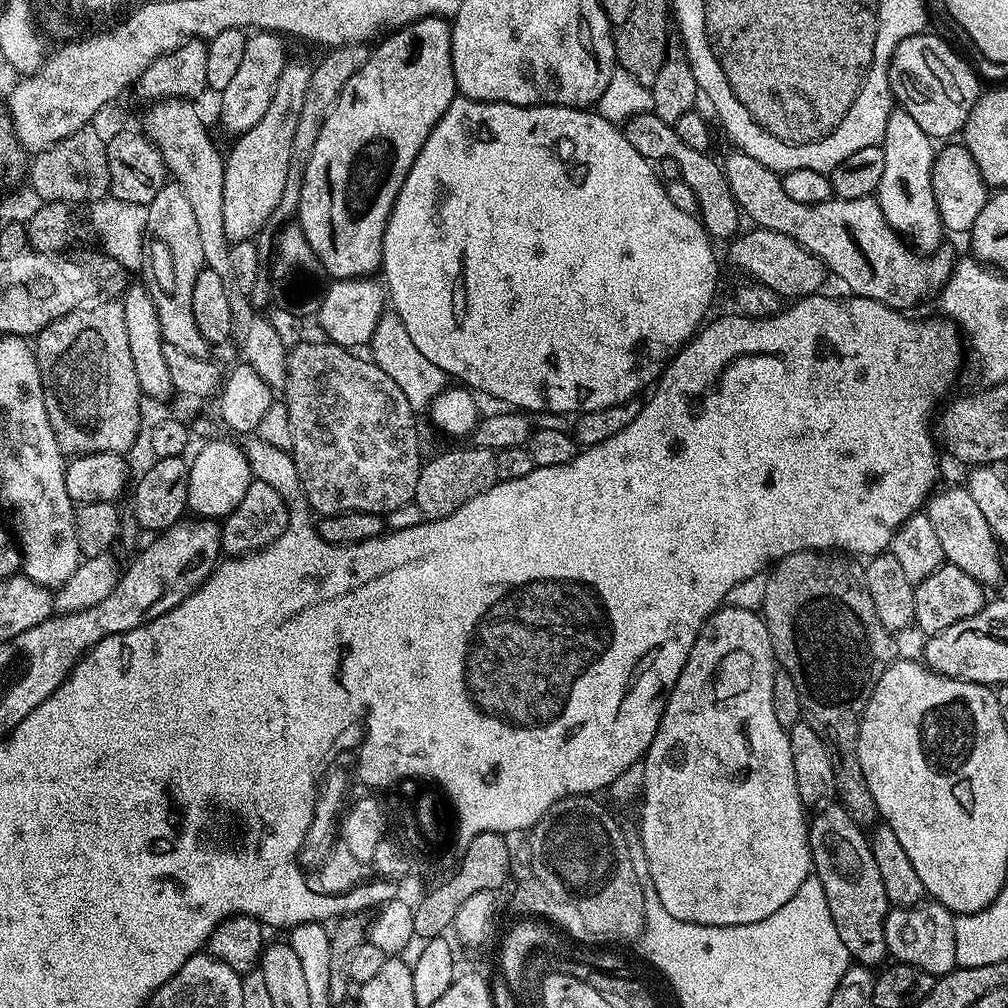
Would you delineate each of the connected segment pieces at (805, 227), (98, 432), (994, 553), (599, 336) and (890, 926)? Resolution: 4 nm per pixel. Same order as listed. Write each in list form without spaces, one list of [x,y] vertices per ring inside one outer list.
[[[732,150],[722,160],[722,167],[736,207],[753,220],[755,227],[784,234],[810,250],[853,296],[870,298],[897,310],[912,310],[908,308],[922,303],[927,296],[935,297],[950,278],[954,263],[951,250],[941,246],[921,258],[886,223],[875,195],[849,200],[833,198],[817,204],[794,202],[782,190],[780,176],[750,158],[750,154]]]
[[[105,298],[99,302],[93,302],[85,307],[74,310],[70,314],[66,314],[62,318],[58,318],[54,322],[50,322],[50,326],[46,326],[41,330],[34,340],[34,347],[36,350],[36,361],[40,367],[40,377],[42,378],[42,386],[44,387],[44,401],[46,402],[46,414],[50,418],[50,426],[54,430],[54,438],[58,438],[58,446],[65,457],[71,458],[74,456],[85,456],[86,454],[98,454],[99,452],[118,452],[121,454],[127,453],[127,448],[132,448],[136,444],[136,439],[141,439],[142,428],[140,432],[140,400],[142,401],[142,393],[138,386],[138,374],[134,374],[134,358],[130,354],[130,342],[126,339],[126,318],[124,317],[124,306],[119,299]]]
[[[964,486],[942,488],[928,497],[926,515],[930,526],[934,526],[934,534],[938,534],[938,542],[942,542],[945,561],[958,566],[958,570],[966,570],[966,574],[980,584],[991,586],[998,583],[1004,576],[1004,564],[1000,561],[1002,545],[991,532],[981,509]]]
[[[457,98],[457,99],[455,99],[455,100],[453,100],[453,101],[452,101],[452,105],[450,105],[450,106],[449,106],[449,108],[448,108],[448,109],[447,109],[447,110],[446,110],[446,114],[442,114],[442,118],[441,118],[441,119],[440,119],[440,121],[439,121],[439,122],[437,122],[437,123],[436,123],[436,124],[435,124],[435,126],[433,126],[433,127],[432,127],[432,133],[430,133],[430,134],[429,134],[429,136],[428,136],[428,137],[427,137],[427,138],[426,138],[426,142],[425,142],[425,143],[424,143],[424,145],[423,145],[423,146],[422,146],[422,150],[421,150],[421,151],[420,151],[420,153],[419,153],[419,154],[418,154],[418,158],[414,158],[414,166],[410,166],[410,174],[406,174],[406,182],[402,182],[402,190],[398,190],[398,198],[397,198],[397,199],[396,199],[396,201],[395,201],[395,202],[394,202],[394,206],[393,206],[393,207],[392,207],[392,213],[391,213],[391,214],[390,214],[390,218],[389,218],[389,219],[388,219],[388,225],[387,225],[387,226],[386,226],[386,230],[385,230],[385,231],[384,231],[384,249],[383,249],[383,250],[382,250],[382,273],[383,273],[383,272],[384,272],[384,280],[385,280],[385,282],[386,282],[386,283],[388,283],[388,296],[389,296],[389,298],[390,298],[390,299],[392,299],[392,304],[393,304],[393,305],[392,305],[392,304],[391,304],[391,307],[392,307],[392,308],[393,308],[393,309],[394,309],[394,311],[395,311],[395,313],[396,313],[396,315],[397,315],[397,316],[399,316],[399,318],[400,318],[400,321],[402,321],[402,322],[403,322],[403,324],[404,324],[404,325],[405,325],[405,326],[406,326],[406,334],[410,334],[410,342],[414,342],[414,346],[418,346],[418,350],[419,350],[419,351],[420,351],[420,352],[421,352],[421,354],[422,354],[422,355],[423,355],[423,356],[424,356],[424,357],[426,357],[426,358],[430,358],[430,362],[434,362],[434,366],[438,366],[438,367],[439,367],[439,368],[440,368],[440,369],[441,369],[441,370],[443,370],[443,372],[444,372],[444,374],[445,374],[445,376],[447,376],[447,377],[449,377],[449,378],[451,378],[451,379],[452,379],[452,380],[453,380],[453,381],[456,381],[456,382],[459,382],[459,383],[460,383],[460,384],[461,384],[461,385],[464,385],[464,386],[467,386],[467,387],[468,387],[468,388],[469,388],[469,389],[472,389],[472,390],[475,390],[475,391],[476,391],[476,392],[477,392],[477,393],[480,393],[480,392],[485,392],[485,394],[486,394],[486,395],[488,395],[488,396],[493,396],[493,398],[494,398],[494,399],[496,399],[496,400],[501,400],[501,402],[502,402],[502,403],[504,403],[504,404],[501,404],[501,405],[504,405],[504,406],[511,406],[511,407],[512,407],[512,408],[513,408],[513,409],[516,409],[516,410],[523,410],[523,411],[524,411],[524,412],[525,412],[525,413],[528,413],[528,414],[533,414],[533,413],[532,413],[532,412],[572,412],[572,413],[571,413],[571,414],[579,414],[579,413],[581,413],[581,412],[589,412],[589,411],[590,411],[590,410],[606,410],[606,406],[618,406],[618,405],[619,405],[619,404],[624,404],[624,403],[626,403],[626,402],[627,402],[627,401],[628,401],[628,400],[630,400],[630,399],[633,399],[633,398],[636,398],[636,397],[639,397],[639,396],[640,396],[640,395],[641,395],[641,394],[640,394],[640,393],[639,393],[639,392],[640,392],[640,391],[642,391],[642,390],[643,390],[643,388],[644,388],[644,387],[646,387],[646,388],[645,388],[645,389],[647,389],[647,388],[648,388],[648,387],[649,387],[649,385],[651,385],[651,384],[652,384],[652,383],[653,383],[653,381],[655,381],[655,380],[656,380],[656,379],[657,379],[657,377],[659,377],[659,375],[660,375],[660,373],[661,373],[661,371],[662,371],[662,369],[663,369],[663,368],[664,368],[664,367],[665,367],[665,365],[667,365],[667,363],[668,363],[668,361],[669,361],[669,360],[671,360],[671,359],[672,359],[672,357],[673,357],[673,356],[675,356],[675,355],[676,355],[676,353],[677,353],[677,352],[679,352],[679,351],[680,351],[680,349],[681,349],[681,348],[683,348],[683,347],[684,347],[684,345],[685,345],[685,344],[687,344],[687,343],[688,343],[688,341],[689,341],[689,340],[691,340],[691,339],[692,339],[692,337],[693,337],[693,336],[695,336],[695,335],[696,335],[696,333],[697,333],[697,332],[699,332],[699,331],[700,331],[700,329],[701,329],[701,327],[702,327],[702,325],[703,325],[703,324],[704,324],[704,323],[705,323],[705,320],[706,320],[706,317],[704,317],[704,315],[706,315],[706,314],[707,314],[707,312],[708,312],[708,307],[710,307],[710,306],[711,306],[711,304],[712,304],[712,299],[714,299],[714,298],[715,298],[715,296],[716,296],[716,256],[715,256],[715,254],[714,254],[714,253],[712,253],[712,244],[713,244],[713,241],[712,241],[712,240],[711,240],[711,239],[710,239],[710,237],[709,237],[709,235],[708,235],[708,233],[707,233],[707,232],[705,232],[705,231],[704,231],[704,227],[703,227],[703,225],[702,225],[702,224],[701,224],[701,223],[700,223],[700,221],[699,221],[699,219],[697,219],[697,217],[696,217],[696,216],[695,216],[695,215],[693,215],[693,213],[692,213],[692,216],[691,216],[691,214],[690,214],[690,213],[688,213],[688,212],[691,212],[691,211],[688,211],[688,210],[685,210],[685,209],[684,209],[684,208],[683,208],[683,207],[681,207],[681,205],[678,205],[678,204],[676,204],[676,203],[675,203],[675,202],[673,202],[673,200],[672,200],[672,199],[671,199],[671,198],[670,198],[670,194],[669,194],[669,193],[668,193],[668,188],[667,188],[667,187],[666,187],[666,184],[665,184],[665,182],[664,182],[664,181],[663,181],[663,180],[661,180],[661,179],[660,179],[660,177],[659,177],[659,176],[658,176],[658,175],[657,175],[657,169],[656,169],[656,168],[655,168],[655,167],[653,167],[653,165],[652,165],[652,164],[651,164],[651,163],[650,163],[650,162],[649,162],[649,160],[647,160],[647,159],[646,159],[646,158],[645,158],[645,157],[643,157],[643,156],[642,156],[642,154],[638,154],[638,151],[637,151],[637,150],[634,150],[634,146],[630,146],[630,142],[629,142],[629,141],[628,141],[628,139],[627,139],[627,138],[626,138],[626,137],[625,137],[625,136],[624,136],[624,133],[623,133],[623,131],[621,131],[621,129],[620,129],[620,128],[619,128],[619,127],[617,127],[617,125],[614,125],[614,124],[612,124],[612,123],[610,123],[610,122],[609,122],[609,121],[608,121],[608,120],[607,120],[607,119],[606,119],[606,118],[602,118],[602,117],[601,117],[601,116],[600,116],[600,113],[599,113],[599,112],[597,112],[597,111],[595,111],[595,110],[589,110],[589,109],[588,109],[588,108],[567,108],[567,107],[566,107],[566,106],[558,106],[558,105],[557,105],[557,104],[535,104],[535,105],[534,105],[534,106],[530,106],[530,107],[529,107],[529,108],[527,108],[527,107],[526,107],[526,106],[514,106],[514,105],[513,105],[513,104],[503,104],[503,103],[502,103],[502,102],[486,102],[486,101],[485,101],[485,100],[465,100],[465,99],[463,99],[463,98]]]
[[[921,902],[913,908],[893,907],[884,919],[888,956],[893,961],[918,966],[937,978],[957,967],[954,950],[954,913],[935,902]]]

